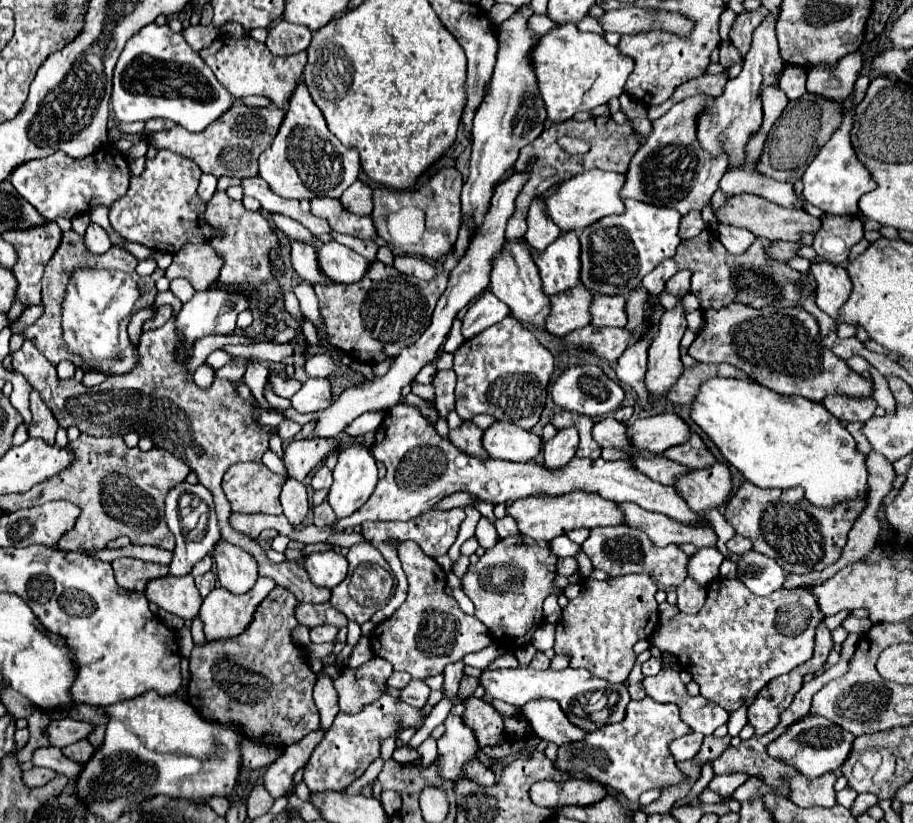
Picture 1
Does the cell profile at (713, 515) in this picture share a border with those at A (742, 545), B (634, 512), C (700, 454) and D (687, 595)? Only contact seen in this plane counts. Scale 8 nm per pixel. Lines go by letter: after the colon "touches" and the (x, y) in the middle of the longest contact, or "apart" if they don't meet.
A: touches (727, 547)
B: touches (713, 530)
C: apart
D: apart

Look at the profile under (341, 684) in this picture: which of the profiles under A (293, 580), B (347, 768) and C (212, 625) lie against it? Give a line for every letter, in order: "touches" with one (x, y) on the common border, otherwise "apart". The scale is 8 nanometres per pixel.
A: apart
B: touches (363, 705)
C: apart

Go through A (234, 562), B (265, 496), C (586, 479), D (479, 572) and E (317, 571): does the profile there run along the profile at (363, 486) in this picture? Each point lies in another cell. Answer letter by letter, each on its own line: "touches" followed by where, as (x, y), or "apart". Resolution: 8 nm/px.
A: apart
B: apart
C: touches (361, 505)
D: apart
E: apart

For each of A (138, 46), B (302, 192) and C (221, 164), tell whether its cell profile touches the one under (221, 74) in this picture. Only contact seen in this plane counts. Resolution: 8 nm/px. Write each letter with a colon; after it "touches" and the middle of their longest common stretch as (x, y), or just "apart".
A: touches (215, 77)
B: touches (292, 93)
C: touches (278, 107)

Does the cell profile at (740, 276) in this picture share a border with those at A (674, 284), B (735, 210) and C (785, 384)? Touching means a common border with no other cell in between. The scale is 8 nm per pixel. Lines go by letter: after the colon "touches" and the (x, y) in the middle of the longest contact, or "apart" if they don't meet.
A: touches (677, 272)
B: touches (764, 237)
C: touches (738, 302)

